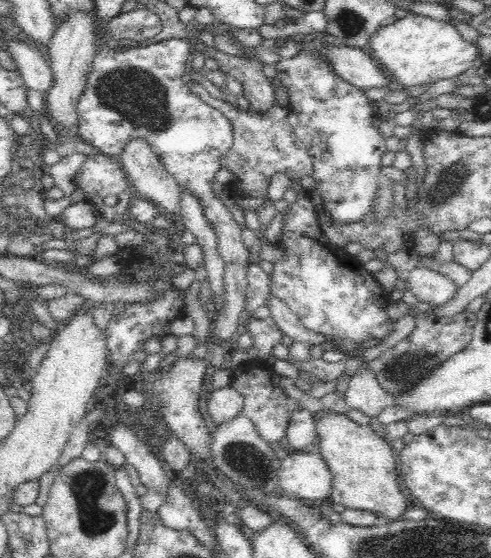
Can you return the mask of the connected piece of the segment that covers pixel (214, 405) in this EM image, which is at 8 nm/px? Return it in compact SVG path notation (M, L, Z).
M232 387L213 391L207 401L207 411L215 424L231 421L243 409L243 397Z

